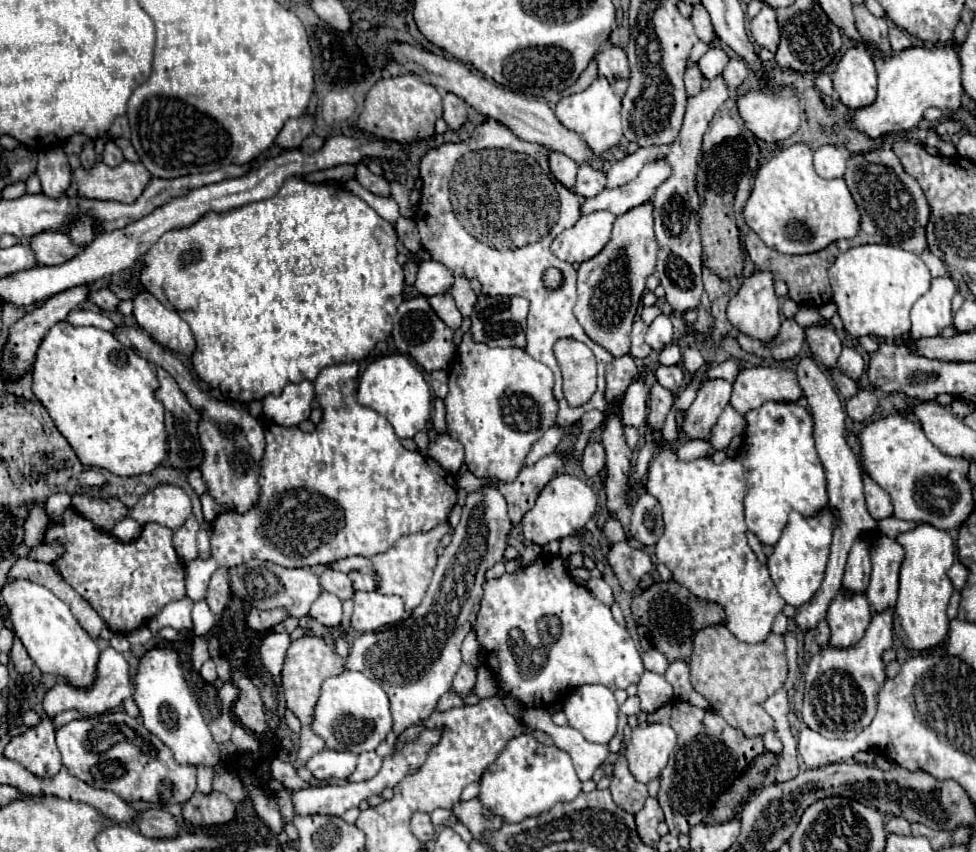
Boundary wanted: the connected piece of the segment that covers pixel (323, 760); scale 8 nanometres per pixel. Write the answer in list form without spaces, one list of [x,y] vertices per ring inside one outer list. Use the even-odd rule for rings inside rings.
[[[323,749],[307,761],[307,767],[315,775],[315,779],[347,779],[357,767],[357,757],[359,755],[351,751]]]

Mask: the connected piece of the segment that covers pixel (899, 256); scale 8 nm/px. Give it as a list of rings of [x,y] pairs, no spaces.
[[[859,245],[859,247],[851,247],[845,253],[841,253],[835,263],[829,269],[829,281],[833,287],[833,301],[837,303],[839,315],[843,319],[845,331],[859,339],[865,335],[877,337],[877,339],[901,339],[901,337],[909,337],[909,329],[911,329],[911,321],[909,321],[909,311],[913,307],[913,303],[925,295],[929,291],[931,285],[931,273],[927,269],[927,265],[921,261],[919,255],[905,251],[901,247],[893,247],[893,245]]]

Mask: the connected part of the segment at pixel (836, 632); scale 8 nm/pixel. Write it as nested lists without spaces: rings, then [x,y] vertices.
[[[841,589],[827,609],[827,623],[831,627],[831,645],[849,647],[861,639],[865,625],[869,625],[871,607],[863,593],[847,593]]]

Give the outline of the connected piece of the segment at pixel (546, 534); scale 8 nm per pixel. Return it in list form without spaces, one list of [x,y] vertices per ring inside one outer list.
[[[559,473],[549,481],[549,485],[539,493],[539,499],[531,511],[525,513],[521,525],[523,525],[523,535],[527,541],[533,541],[537,545],[547,545],[551,541],[561,541],[565,537],[571,537],[579,533],[589,519],[595,517],[599,507],[597,495],[587,487],[579,477]]]

